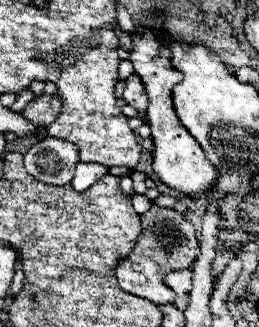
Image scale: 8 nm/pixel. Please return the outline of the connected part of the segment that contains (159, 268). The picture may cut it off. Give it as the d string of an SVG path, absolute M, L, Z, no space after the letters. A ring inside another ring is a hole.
M151 204L151 208L141 216L141 222L143 232L137 244L133 246L131 254L117 264L115 276L119 280L119 286L125 292L147 298L157 306L174 302L176 294L163 284L163 278L173 270L185 270L193 266L195 254L199 254L195 226L185 214L177 212L175 208L161 208L157 204Z

